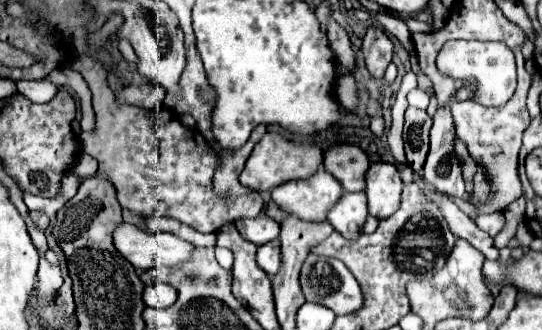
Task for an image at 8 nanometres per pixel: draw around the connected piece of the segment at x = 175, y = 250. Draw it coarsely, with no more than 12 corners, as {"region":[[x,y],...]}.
{"region":[[122,221],[114,247],[136,269],[176,265],[194,245]]}

